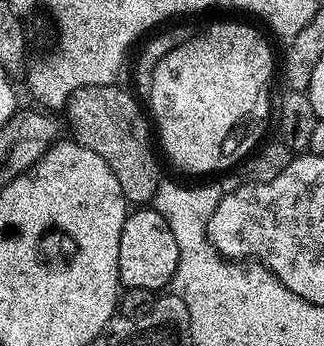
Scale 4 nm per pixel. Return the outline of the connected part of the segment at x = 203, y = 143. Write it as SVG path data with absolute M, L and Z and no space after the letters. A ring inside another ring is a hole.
M217 22L202 34L194 33L185 44L163 56L155 68L147 106L150 106L148 109L155 123L160 149L161 146L165 149L166 156L179 169L189 174L209 176L209 166L217 162L217 146L221 146L225 130L229 130L229 126L233 126L233 122L237 122L237 118L253 106L253 98L257 98L257 90L261 90L261 82L265 82L265 74L275 74L273 50L255 27L245 22Z

